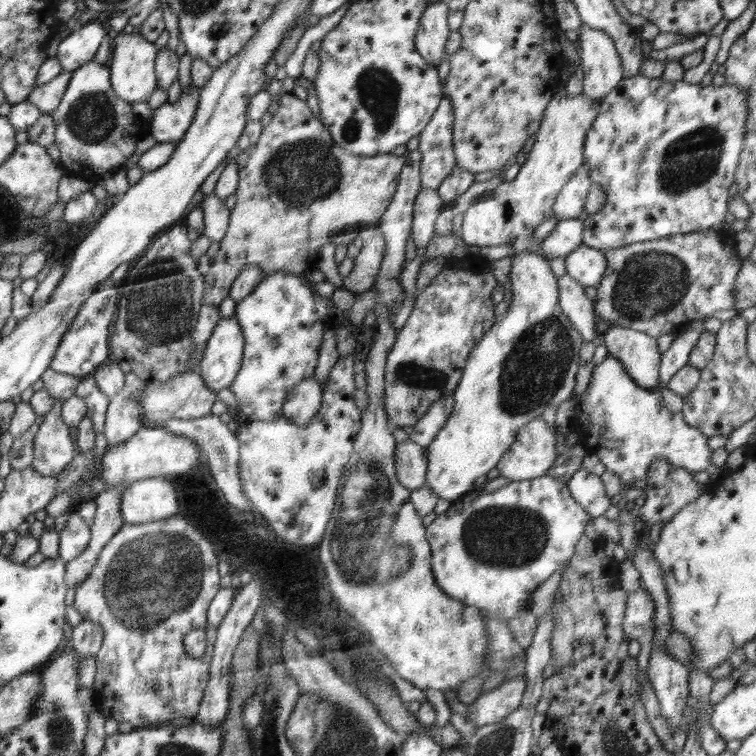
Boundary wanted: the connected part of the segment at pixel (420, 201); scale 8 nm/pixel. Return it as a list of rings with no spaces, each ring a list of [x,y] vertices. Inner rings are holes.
[[[422,187],[413,206],[412,238],[417,252],[424,252],[434,236],[434,226],[442,208],[443,200],[437,191]]]

